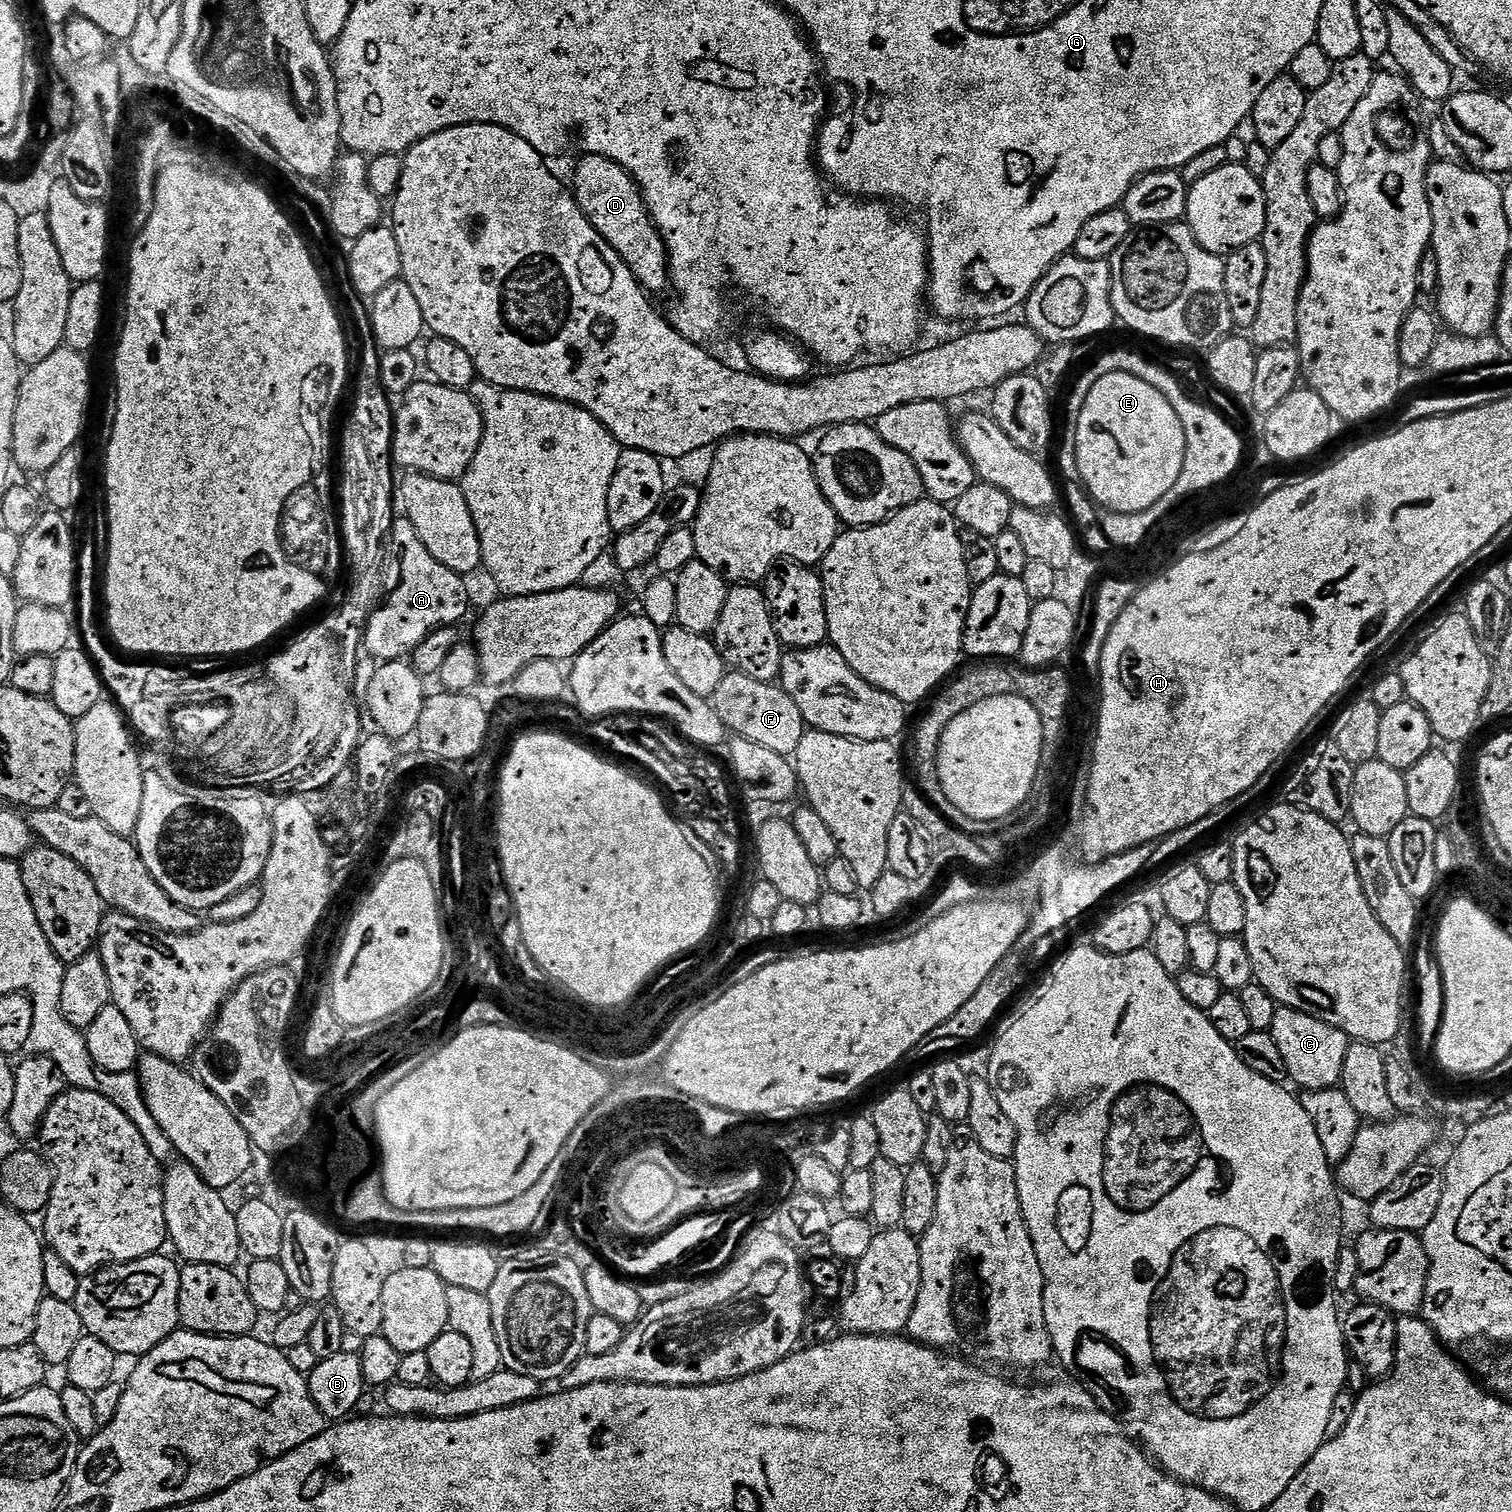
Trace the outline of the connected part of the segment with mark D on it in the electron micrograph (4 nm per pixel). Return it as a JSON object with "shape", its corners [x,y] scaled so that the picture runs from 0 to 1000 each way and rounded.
{"shape":[[[386,102],[383,104],[384,106],[381,108],[378,122],[377,119],[377,126],[385,142],[388,142],[393,152],[396,152],[396,155],[398,155],[398,157],[401,157],[403,163],[410,169],[411,173],[414,173],[414,176],[427,193],[441,194],[443,190],[442,166],[429,137],[426,136],[426,130],[419,118],[413,111],[409,110],[409,107],[400,103]]]}

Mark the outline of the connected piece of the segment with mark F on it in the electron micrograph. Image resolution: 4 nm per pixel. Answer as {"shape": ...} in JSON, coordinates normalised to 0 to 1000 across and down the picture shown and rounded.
{"shape":[[[481,443],[475,452],[475,456],[470,460],[470,465],[484,487],[501,491],[501,493],[507,493],[507,496],[512,496],[512,499],[526,501],[533,479],[528,467],[525,467],[525,462],[522,462],[522,459],[520,459],[515,452],[501,451],[501,448]]]}

